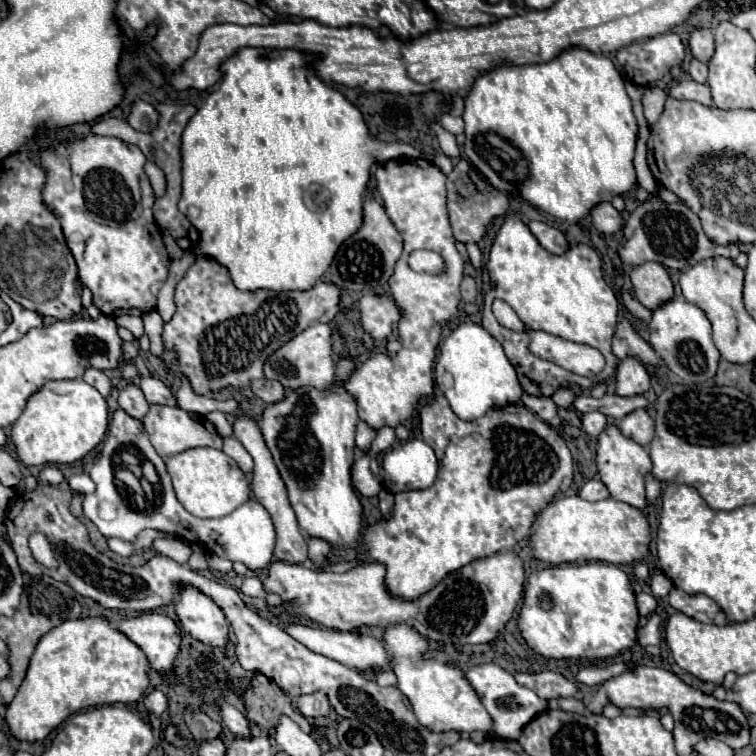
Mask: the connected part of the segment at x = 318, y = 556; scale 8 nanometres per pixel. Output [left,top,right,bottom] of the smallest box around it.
[308,538,332,566]

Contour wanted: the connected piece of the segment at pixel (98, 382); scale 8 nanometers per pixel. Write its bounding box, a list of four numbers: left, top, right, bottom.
[84,368,110,396]

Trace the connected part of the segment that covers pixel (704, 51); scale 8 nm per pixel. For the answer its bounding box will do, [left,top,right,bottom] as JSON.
[690,28,714,64]

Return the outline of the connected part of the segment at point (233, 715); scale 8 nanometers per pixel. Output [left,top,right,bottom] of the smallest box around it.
[220,702,252,738]

